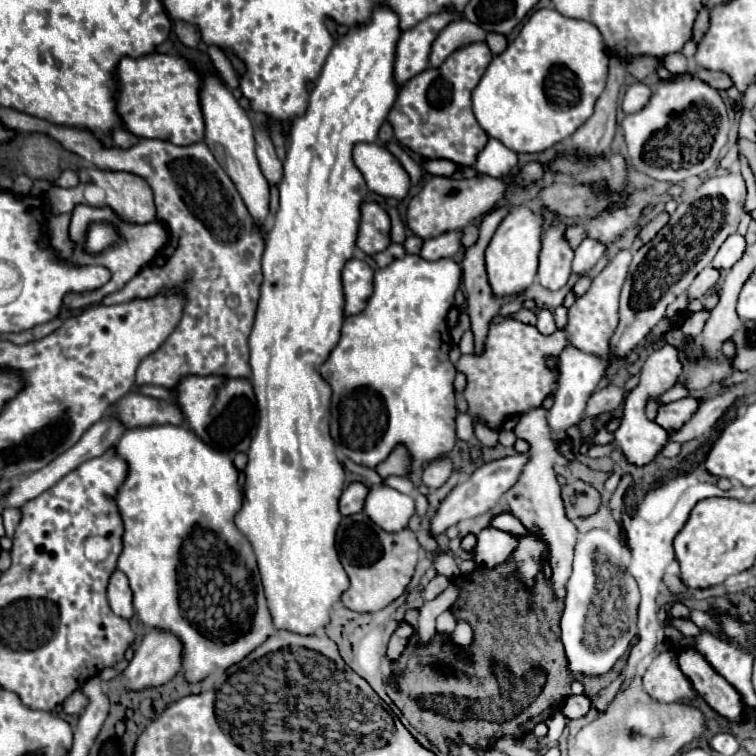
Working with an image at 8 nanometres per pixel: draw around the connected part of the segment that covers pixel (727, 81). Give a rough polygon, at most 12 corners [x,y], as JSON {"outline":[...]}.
{"outline":[[699,68],[697,76],[717,90],[733,86],[723,72]]}

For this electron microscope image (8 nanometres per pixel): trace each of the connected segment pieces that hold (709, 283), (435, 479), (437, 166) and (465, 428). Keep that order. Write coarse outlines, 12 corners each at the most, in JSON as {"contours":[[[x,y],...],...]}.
{"contours":[[[707,266],[687,290],[689,300],[701,300],[717,282],[719,272]],[[449,456],[429,462],[423,484],[431,490],[449,480],[453,468]],[[425,160],[433,176],[451,176],[455,164],[449,160]],[[457,416],[457,438],[473,440],[473,420]]]}

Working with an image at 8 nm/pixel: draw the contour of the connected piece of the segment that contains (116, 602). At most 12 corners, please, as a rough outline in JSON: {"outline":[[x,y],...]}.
{"outline":[[123,572],[109,578],[107,598],[117,616],[131,618],[131,588]]}

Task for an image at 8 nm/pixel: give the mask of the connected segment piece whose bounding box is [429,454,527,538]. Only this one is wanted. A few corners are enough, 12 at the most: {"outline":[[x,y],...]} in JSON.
{"outline":[[525,454],[481,464],[431,516],[433,538],[495,506]]}

